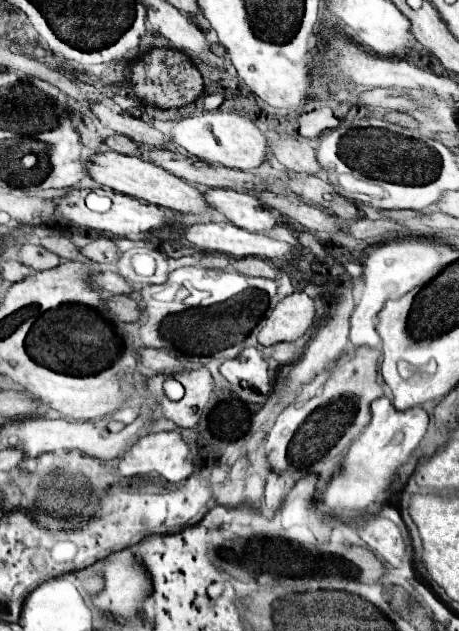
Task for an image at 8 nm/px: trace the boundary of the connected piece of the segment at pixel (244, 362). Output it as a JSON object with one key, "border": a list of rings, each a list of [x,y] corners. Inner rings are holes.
{"border":[[[245,348],[237,358],[227,360],[221,364],[221,374],[231,382],[247,382],[257,388],[261,394],[271,392],[271,378],[269,378],[269,364],[263,358],[263,352],[257,348]]]}

